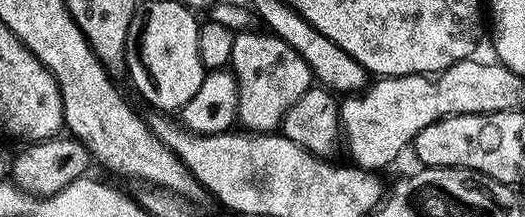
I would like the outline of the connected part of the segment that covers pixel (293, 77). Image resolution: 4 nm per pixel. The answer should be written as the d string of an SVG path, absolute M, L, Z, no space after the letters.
M249 29L237 31L234 34L234 49L230 49L230 72L237 83L237 111L236 118L239 126L248 133L272 133L283 124L284 114L299 101L307 91L313 90L314 80L312 70L302 57L284 39L277 35L265 33L263 30Z

